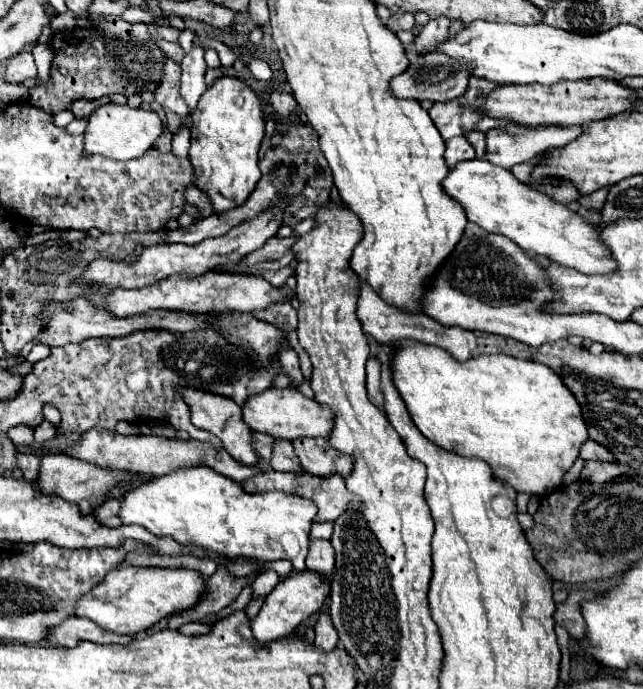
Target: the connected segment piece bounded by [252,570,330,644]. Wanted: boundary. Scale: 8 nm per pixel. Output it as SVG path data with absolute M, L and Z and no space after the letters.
M312 570L294 572L278 582L278 586L266 596L260 614L252 620L252 632L254 638L262 644L268 644L272 640L278 640L282 636L290 636L300 622L304 622L308 616L318 612L328 596L330 590L330 578Z

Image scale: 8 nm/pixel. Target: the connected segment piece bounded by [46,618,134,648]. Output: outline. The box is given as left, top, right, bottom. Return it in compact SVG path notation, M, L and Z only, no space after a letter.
M68 618L62 626L50 630L46 638L52 646L64 646L64 648L74 648L78 642L94 642L94 644L130 644L134 636L126 634L120 636L116 632L108 632L104 628L98 628L86 618Z

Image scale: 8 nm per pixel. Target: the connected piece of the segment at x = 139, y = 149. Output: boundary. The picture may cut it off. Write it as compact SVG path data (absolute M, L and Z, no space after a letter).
M106 104L96 108L90 118L84 132L84 156L88 154L100 154L104 158L112 160L134 160L140 158L146 150L154 146L154 140L162 134L162 120L156 112L148 110L134 110L130 106L120 104Z

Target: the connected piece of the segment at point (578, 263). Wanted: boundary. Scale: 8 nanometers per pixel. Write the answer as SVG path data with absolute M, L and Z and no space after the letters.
M476 158L460 162L448 172L442 186L448 196L462 204L470 222L482 226L486 232L504 234L532 256L546 256L548 260L582 274L616 272L612 252L600 242L600 224L580 218L572 208L540 194L528 184L522 184L512 172L490 164L488 160Z

